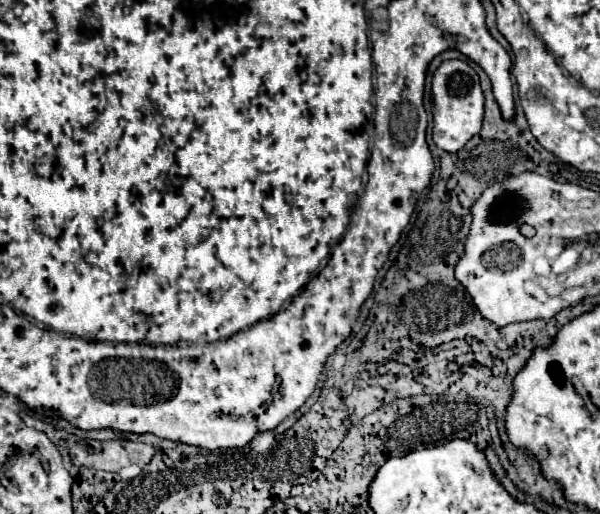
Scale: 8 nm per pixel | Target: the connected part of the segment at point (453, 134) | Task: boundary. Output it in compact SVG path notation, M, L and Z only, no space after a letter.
M450 59L440 63L432 79L432 99L434 99L432 139L440 149L448 153L456 153L482 127L484 95L482 95L476 71L466 61L460 61L460 59Z

